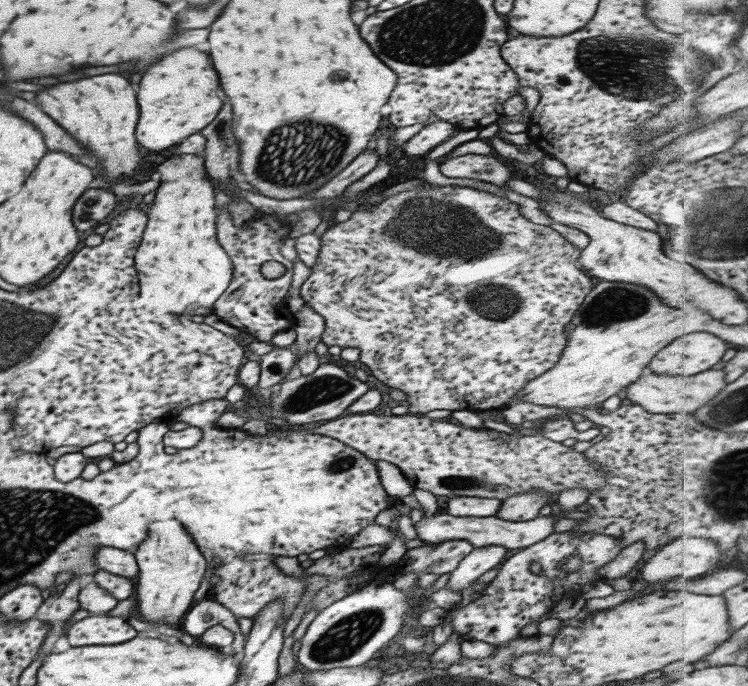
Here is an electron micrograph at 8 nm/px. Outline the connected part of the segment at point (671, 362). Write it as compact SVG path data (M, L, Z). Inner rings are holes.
M681 334L663 350L659 350L651 360L646 370L655 374L699 374L705 370L711 370L717 362L723 360L725 352L729 350L729 344L715 334Z

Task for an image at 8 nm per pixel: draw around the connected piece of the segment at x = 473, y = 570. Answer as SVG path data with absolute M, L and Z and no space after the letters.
M495 545L471 549L471 552L459 561L455 570L448 572L449 579L444 588L451 592L459 592L471 586L483 572L495 568L503 560L505 551L502 546Z

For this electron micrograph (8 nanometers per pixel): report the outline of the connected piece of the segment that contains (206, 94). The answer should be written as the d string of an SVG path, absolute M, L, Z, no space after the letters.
M181 48L161 58L137 84L137 108L139 120L135 126L135 138L147 150L165 150L179 144L189 134L199 132L221 108L221 98L217 96L217 74L209 66L207 56L199 50Z

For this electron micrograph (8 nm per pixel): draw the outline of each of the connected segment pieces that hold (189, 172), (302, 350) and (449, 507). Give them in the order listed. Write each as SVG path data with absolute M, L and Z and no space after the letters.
M181 154L165 159L157 165L155 174L159 185L155 199L149 206L147 222L142 233L139 246L135 251L134 267L139 278L139 296L147 310L161 310L163 314L199 314L210 316L215 300L225 292L232 276L232 264L225 251L216 242L216 210L214 207L214 190L210 186L209 177L204 170L203 156L197 154Z
M305 304L301 311L291 314L296 337L291 346L295 361L299 356L311 352L320 341L324 330L324 320Z
M474 496L452 497L447 500L443 512L453 517L485 517L493 516L501 506L497 498L481 498Z

